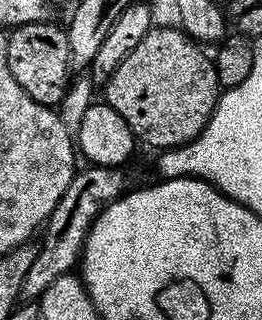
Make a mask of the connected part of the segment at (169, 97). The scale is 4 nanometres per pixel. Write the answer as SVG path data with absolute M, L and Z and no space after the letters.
M153 25L102 86L103 101L130 124L143 145L156 146L157 151L195 140L206 128L222 93L215 61L204 55L205 47L172 26Z

